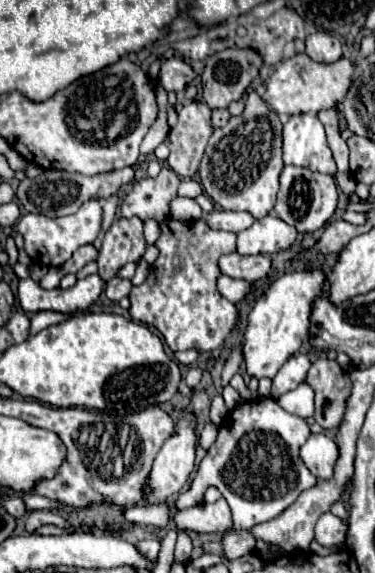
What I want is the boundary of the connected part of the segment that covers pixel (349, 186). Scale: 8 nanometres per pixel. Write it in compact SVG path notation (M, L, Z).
M297 114L297 116L291 116L289 122L283 124L283 162L293 164L293 166L305 166L315 172L335 174L337 184L341 186L343 194L349 196L355 192L355 180L349 174L339 174L335 168L335 160L333 160L331 150L327 146L325 130L323 130L323 124L319 122L317 114Z

